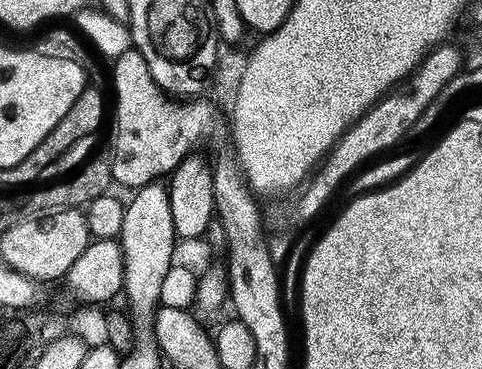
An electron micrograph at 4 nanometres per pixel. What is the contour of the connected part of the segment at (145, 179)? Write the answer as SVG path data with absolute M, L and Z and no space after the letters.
M134 49L122 53L114 59L112 67L112 87L116 90L116 128L112 131L112 177L117 184L139 189L153 181L159 175L167 176L176 170L181 159L185 158L186 148L180 143L180 111L168 111L164 102L169 98L154 81L142 53Z

